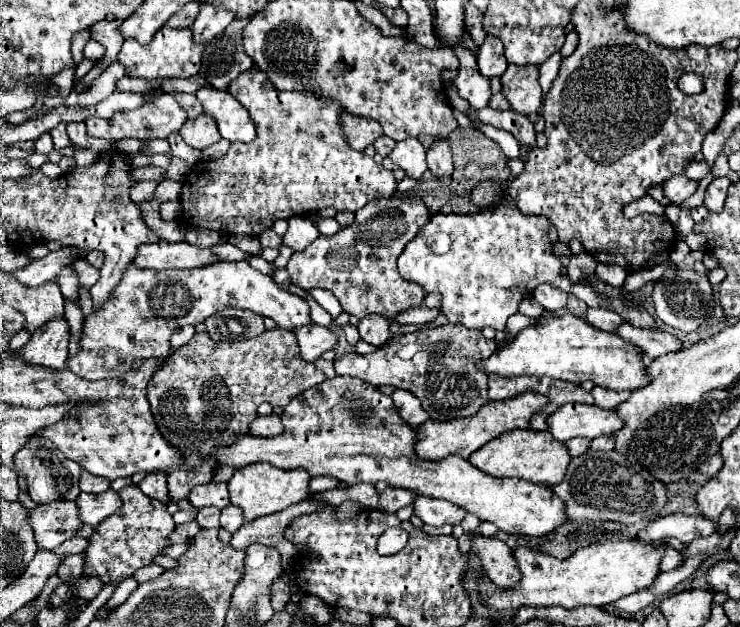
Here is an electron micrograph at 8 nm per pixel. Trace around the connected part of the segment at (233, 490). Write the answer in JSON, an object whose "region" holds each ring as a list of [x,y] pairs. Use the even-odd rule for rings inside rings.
{"region":[[[257,462],[257,464],[249,464],[249,466],[243,466],[243,468],[235,470],[235,474],[227,482],[227,486],[229,486],[231,504],[243,508],[245,520],[255,520],[255,518],[285,510],[287,506],[305,500],[307,494],[309,494],[309,488],[307,488],[309,480],[311,480],[311,476],[303,468],[279,470],[271,464]]]}

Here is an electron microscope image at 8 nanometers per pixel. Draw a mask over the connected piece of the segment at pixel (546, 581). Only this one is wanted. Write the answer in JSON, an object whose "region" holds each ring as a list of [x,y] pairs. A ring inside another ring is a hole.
{"region":[[[623,540],[623,542],[605,542],[605,544],[591,544],[587,548],[579,548],[565,560],[559,560],[529,546],[515,548],[513,556],[521,572],[521,580],[517,586],[499,588],[485,574],[477,576],[483,606],[491,610],[507,610],[507,608],[519,610],[521,606],[535,606],[535,608],[539,606],[577,608],[583,604],[605,606],[641,588],[651,586],[655,576],[659,574],[659,560],[663,556],[663,550],[659,548],[655,550],[649,542],[641,540]]]}

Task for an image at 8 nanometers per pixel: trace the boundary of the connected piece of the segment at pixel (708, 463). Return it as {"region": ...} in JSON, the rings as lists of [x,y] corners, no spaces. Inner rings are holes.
{"region":[[[715,454],[713,458],[705,460],[705,462],[699,466],[699,470],[701,470],[705,476],[713,478],[713,476],[715,476],[715,474],[721,470],[721,456],[719,456],[719,454]]]}

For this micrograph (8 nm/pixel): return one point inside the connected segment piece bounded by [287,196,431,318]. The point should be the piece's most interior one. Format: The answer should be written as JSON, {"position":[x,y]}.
{"position":[358,264]}

